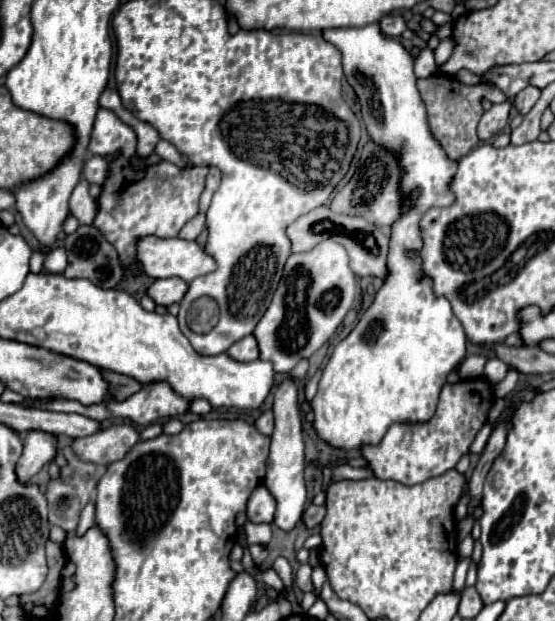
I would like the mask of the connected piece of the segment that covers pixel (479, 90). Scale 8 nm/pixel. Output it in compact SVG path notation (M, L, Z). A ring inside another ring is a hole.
M438 74L428 76L428 78L418 78L418 90L420 96L424 100L426 106L426 114L428 114L428 126L432 136L440 142L440 146L444 148L446 156L450 160L460 160L462 156L466 156L474 146L478 146L478 136L476 136L476 126L478 120L482 118L484 110L482 110L482 100L490 100L490 102L504 102L508 100L506 94L496 86L496 84L462 84L460 80L456 80L454 86L454 78L448 76L448 80L442 80Z

